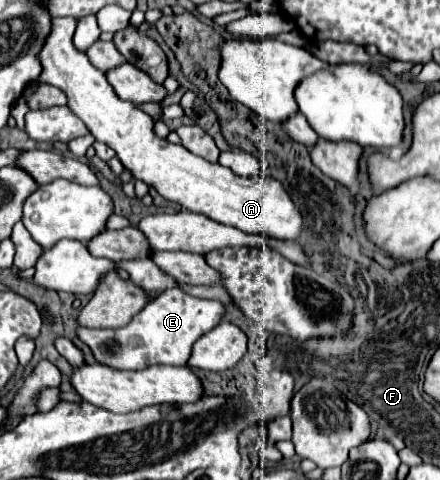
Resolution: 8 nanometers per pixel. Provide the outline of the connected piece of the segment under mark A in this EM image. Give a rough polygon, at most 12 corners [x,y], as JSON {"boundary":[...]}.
{"boundary":[[54,19],[42,83],[62,89],[96,141],[184,209],[296,241],[278,179],[238,177],[154,135]]}

